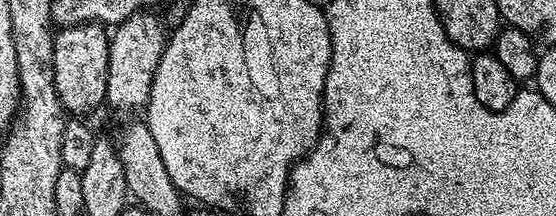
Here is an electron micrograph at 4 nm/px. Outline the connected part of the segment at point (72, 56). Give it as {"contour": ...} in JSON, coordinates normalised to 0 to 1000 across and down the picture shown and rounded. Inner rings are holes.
{"contour":[[[144,102],[138,120],[112,120],[101,144],[99,407],[119,514],[131,537],[158,537],[189,472],[196,329],[198,144],[180,102]]]}

